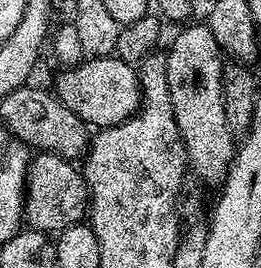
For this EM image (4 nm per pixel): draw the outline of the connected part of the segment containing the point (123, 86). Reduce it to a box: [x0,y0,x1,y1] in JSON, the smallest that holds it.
[52,56,142,130]

